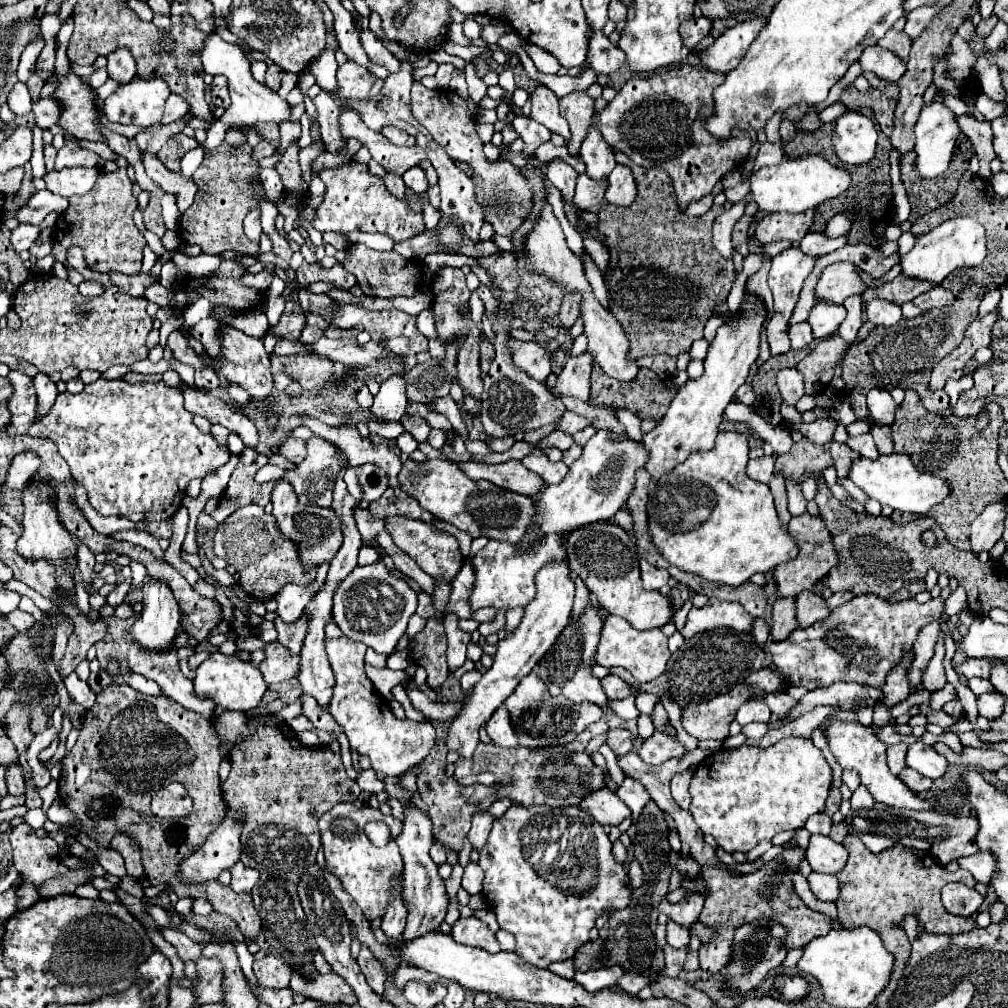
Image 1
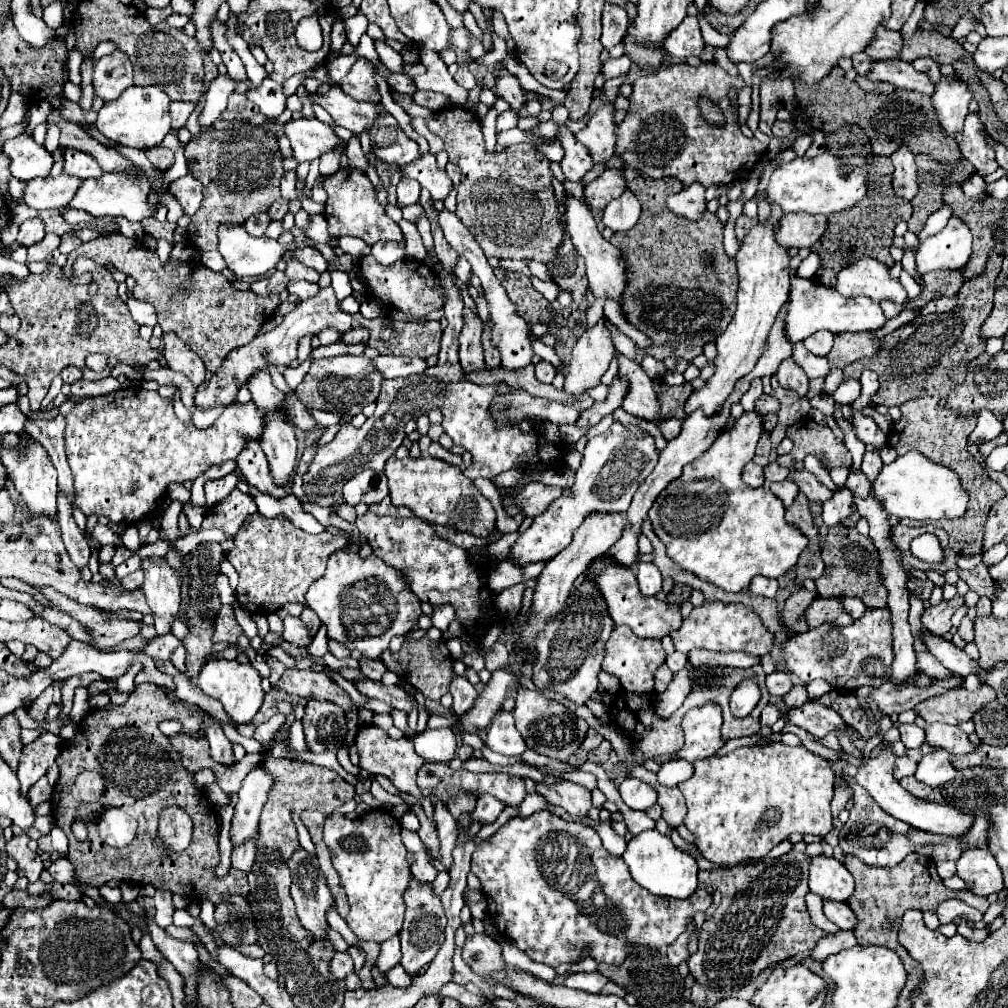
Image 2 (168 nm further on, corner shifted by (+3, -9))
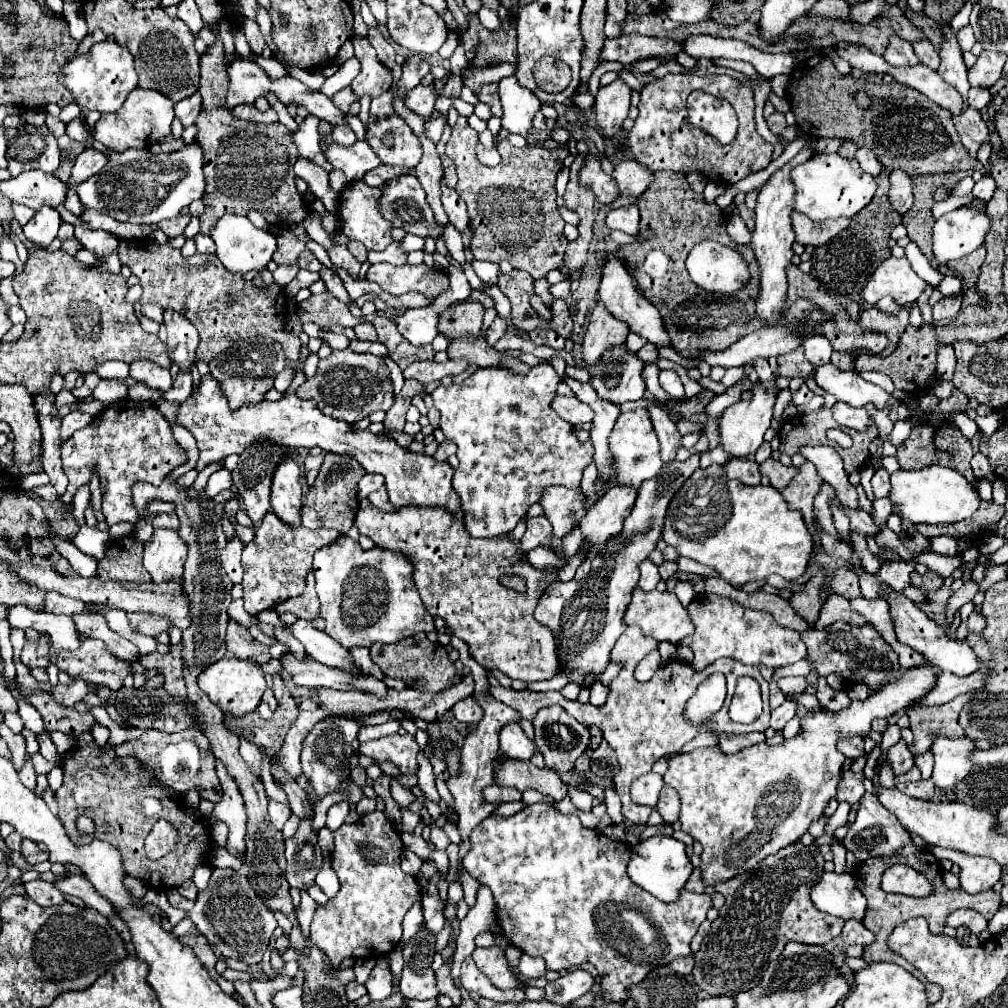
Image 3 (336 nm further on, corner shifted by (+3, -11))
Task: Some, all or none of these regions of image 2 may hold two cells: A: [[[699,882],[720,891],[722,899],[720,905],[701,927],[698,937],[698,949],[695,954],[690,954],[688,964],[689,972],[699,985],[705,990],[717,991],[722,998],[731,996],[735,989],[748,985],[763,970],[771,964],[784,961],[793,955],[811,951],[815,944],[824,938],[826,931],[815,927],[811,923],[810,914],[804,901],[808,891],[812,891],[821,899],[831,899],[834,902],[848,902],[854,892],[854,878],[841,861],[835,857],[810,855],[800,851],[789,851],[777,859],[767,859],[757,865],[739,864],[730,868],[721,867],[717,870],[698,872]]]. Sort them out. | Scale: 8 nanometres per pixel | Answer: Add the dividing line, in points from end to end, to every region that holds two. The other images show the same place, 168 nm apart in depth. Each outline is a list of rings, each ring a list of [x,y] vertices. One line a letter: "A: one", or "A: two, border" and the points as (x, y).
A: two, border (810, 857), (809, 874), (807, 877), (807, 886), (810, 890)

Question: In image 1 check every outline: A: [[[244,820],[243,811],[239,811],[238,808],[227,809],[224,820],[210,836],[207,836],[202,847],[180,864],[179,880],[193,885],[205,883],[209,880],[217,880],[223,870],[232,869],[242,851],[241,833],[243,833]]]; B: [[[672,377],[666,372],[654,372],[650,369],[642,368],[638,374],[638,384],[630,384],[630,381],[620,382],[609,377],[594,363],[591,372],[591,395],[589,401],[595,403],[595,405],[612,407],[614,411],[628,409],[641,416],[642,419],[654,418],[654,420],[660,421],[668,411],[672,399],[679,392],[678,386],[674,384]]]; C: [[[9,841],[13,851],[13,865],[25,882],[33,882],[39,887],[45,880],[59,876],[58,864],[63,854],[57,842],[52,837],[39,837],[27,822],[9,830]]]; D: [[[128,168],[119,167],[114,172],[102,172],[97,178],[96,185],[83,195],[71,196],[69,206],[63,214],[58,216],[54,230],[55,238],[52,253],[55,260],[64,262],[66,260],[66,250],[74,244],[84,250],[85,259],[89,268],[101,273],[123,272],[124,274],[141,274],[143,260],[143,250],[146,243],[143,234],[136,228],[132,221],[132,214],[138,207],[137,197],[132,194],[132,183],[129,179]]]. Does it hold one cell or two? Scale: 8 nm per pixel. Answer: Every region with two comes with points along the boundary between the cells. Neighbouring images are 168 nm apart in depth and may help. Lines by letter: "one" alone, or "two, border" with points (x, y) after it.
A: one
B: one
C: one
D: one

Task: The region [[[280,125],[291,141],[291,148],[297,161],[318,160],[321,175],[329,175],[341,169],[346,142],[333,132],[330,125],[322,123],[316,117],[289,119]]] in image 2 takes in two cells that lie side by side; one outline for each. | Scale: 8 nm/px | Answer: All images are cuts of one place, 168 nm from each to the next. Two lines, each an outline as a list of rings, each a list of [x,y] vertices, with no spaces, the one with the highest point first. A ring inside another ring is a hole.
[[[316,117],[289,119],[280,125],[291,141],[294,158],[299,162],[318,160],[321,154],[339,147],[340,138],[333,128]]]
[[[340,138],[339,147],[334,148],[325,154],[321,154],[319,172],[321,175],[329,175],[341,169],[342,154],[346,152],[346,142]]]

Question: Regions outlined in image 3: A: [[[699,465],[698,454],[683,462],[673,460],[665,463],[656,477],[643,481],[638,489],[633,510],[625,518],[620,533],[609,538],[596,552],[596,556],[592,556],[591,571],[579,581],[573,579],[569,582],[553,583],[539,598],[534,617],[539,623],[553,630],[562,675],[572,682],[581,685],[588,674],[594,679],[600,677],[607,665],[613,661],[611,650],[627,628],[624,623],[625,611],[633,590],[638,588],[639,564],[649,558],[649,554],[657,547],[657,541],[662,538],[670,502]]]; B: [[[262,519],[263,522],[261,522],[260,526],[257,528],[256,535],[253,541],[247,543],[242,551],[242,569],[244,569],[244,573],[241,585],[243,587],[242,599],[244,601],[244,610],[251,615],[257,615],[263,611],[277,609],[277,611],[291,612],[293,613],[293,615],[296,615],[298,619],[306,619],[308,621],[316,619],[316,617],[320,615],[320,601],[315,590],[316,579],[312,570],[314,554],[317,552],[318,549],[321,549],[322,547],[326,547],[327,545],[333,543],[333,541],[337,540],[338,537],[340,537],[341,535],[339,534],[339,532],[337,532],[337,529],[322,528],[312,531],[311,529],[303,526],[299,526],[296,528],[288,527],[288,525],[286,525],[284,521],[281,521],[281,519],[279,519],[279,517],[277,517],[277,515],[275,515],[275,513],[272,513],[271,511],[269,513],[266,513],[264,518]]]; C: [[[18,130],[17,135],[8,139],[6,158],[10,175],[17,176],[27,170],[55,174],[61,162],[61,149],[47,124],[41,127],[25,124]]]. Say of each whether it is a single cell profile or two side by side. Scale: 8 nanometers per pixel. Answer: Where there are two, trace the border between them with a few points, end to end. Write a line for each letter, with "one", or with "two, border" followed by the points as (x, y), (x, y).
A: one
B: two, border (312, 571), (305, 578), (302, 592), (282, 602), (277, 608)
C: one

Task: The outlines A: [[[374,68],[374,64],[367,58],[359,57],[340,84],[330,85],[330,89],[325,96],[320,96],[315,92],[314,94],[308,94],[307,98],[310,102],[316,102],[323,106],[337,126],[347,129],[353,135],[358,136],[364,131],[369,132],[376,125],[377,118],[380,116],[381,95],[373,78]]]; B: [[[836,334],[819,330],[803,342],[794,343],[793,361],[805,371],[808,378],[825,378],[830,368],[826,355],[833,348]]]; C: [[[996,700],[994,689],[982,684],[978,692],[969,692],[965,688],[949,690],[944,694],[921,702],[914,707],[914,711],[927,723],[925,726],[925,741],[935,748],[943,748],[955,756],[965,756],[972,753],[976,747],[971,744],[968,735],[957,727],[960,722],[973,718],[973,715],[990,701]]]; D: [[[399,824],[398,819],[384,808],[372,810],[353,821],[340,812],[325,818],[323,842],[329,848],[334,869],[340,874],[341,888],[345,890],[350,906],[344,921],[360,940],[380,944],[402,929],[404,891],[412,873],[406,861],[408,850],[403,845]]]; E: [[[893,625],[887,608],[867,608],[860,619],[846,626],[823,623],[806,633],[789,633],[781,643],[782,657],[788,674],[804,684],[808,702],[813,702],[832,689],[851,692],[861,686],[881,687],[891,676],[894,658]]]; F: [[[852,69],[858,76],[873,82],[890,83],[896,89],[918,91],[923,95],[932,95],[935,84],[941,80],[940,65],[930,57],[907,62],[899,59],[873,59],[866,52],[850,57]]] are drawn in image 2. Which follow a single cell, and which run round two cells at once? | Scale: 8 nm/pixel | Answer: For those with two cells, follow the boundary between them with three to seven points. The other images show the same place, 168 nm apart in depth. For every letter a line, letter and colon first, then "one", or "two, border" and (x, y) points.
A: two, border (340, 84), (339, 87), (355, 100), (371, 101), (379, 105)
B: two, border (803, 342), (804, 346), (814, 354), (825, 356)
C: two, border (927, 724), (937, 721), (956, 726)
D: one
E: two, border (806, 686), (813, 679), (821, 679), (831, 687)
F: two, border (913, 63), (913, 67), (924, 72), (934, 84)

